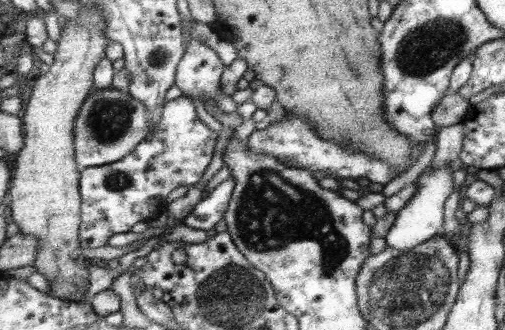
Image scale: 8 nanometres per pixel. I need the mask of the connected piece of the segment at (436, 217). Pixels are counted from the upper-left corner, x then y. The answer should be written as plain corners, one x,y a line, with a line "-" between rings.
444,163
443,165
440,165
439,167
433,167
430,165
427,167
423,173
417,178
417,189
414,191
414,196
410,197
410,200
407,200
407,203
395,214
396,220
393,224
393,227
383,236
385,238
387,247
390,247
392,249
396,250
409,250
414,249
414,247
421,245
423,242
426,242
429,240
429,238
432,237
438,237
439,235
443,234
442,230
442,224
444,224
444,202
448,200
448,196
452,194
452,190
454,190
454,182
455,180
452,180
452,168
450,168
450,163

